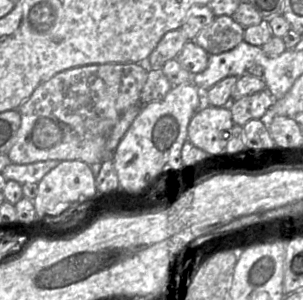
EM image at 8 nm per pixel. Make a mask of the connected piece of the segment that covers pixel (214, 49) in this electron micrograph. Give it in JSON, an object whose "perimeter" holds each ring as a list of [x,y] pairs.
{"perimeter":[[[215,16],[214,20],[203,28],[193,41],[209,54],[219,54],[233,49],[243,41],[245,28],[232,16]]]}

